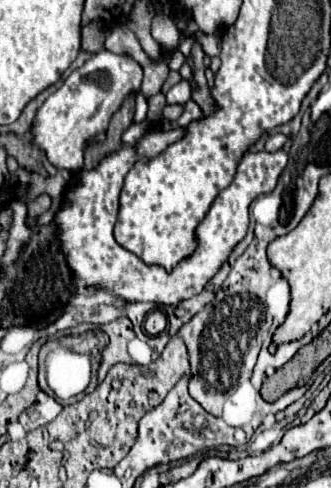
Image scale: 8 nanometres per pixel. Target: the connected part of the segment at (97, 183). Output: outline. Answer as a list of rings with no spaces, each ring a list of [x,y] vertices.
[[[183,128],[171,132],[153,130],[139,144],[123,146],[119,152],[115,152],[115,156],[107,156],[107,160],[103,160],[99,168],[87,170],[83,172],[83,176],[79,176],[81,178],[79,186],[69,192],[69,204],[55,214],[55,222],[61,226],[63,252],[67,252],[67,264],[73,270],[75,294],[91,296],[99,290],[105,290],[123,296],[127,302],[153,302],[153,304],[177,304],[191,296],[197,296],[205,288],[207,280],[211,280],[211,276],[219,270],[219,264],[227,260],[227,252],[231,252],[231,248],[247,234],[249,204],[257,196],[273,192],[287,164],[287,154],[283,150],[273,154],[265,150],[257,154],[247,152],[237,168],[233,182],[219,192],[209,214],[199,224],[197,250],[187,260],[181,260],[171,274],[167,274],[163,272],[163,268],[147,266],[133,252],[121,248],[113,238],[113,224],[117,220],[123,176],[131,170],[131,164],[137,158],[157,156],[163,148],[167,148],[167,144],[179,140],[179,136],[183,136]]]

